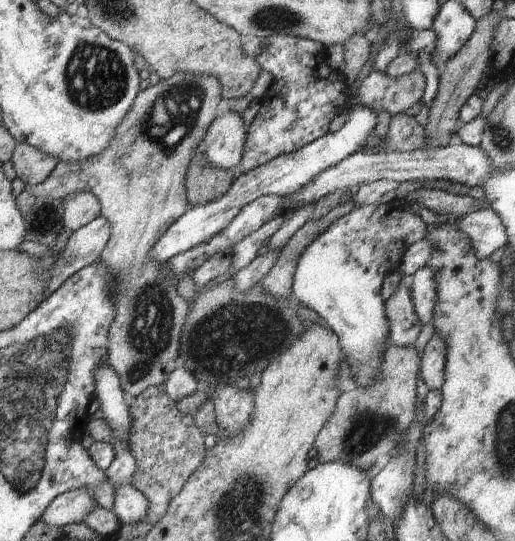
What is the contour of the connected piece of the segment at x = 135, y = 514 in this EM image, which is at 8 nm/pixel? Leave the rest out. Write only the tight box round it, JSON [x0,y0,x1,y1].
[112,484,149,525]

